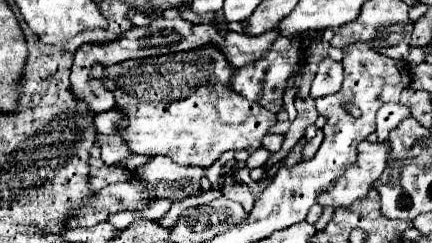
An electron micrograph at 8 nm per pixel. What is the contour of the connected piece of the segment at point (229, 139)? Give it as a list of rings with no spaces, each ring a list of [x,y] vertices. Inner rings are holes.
[[[213,45],[167,57],[129,59],[111,67],[95,65],[91,69],[91,79],[101,81],[105,89],[109,89],[115,95],[115,109],[119,109],[129,121],[129,125],[121,129],[119,135],[123,137],[131,153],[145,157],[165,155],[179,165],[195,165],[203,169],[211,167],[225,151],[257,151],[261,147],[261,139],[277,123],[275,113],[247,101],[229,87],[231,75],[231,65],[223,57],[223,53]]]

